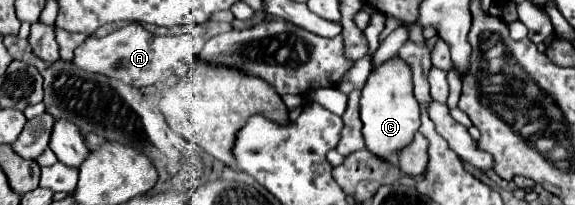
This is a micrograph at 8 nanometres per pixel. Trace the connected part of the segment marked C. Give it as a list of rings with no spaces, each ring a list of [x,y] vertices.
[[[393,56],[371,70],[361,94],[361,120],[367,150],[381,158],[391,158],[399,148],[413,140],[413,134],[421,126],[419,102],[413,96],[411,66],[403,58]]]

